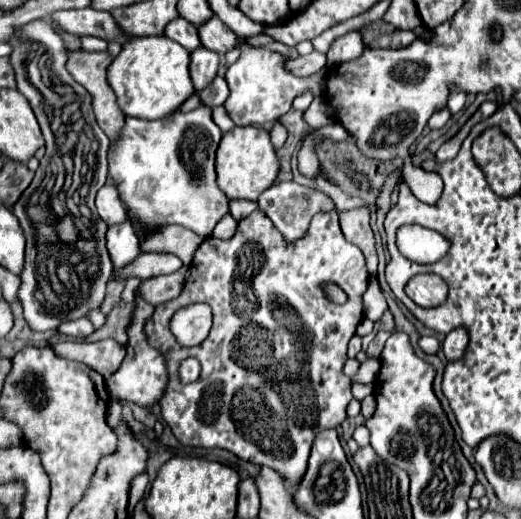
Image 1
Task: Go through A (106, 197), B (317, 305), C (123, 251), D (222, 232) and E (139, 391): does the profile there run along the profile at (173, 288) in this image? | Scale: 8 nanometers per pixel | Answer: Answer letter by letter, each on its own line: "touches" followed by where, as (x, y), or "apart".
A: apart
B: touches (185, 283)
C: apart
D: apart
E: touches (145, 299)

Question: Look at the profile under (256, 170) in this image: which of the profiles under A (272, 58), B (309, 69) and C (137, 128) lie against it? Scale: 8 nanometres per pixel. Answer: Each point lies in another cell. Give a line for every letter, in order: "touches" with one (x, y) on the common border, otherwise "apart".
A: touches (251, 124)
B: apart
C: touches (215, 170)

